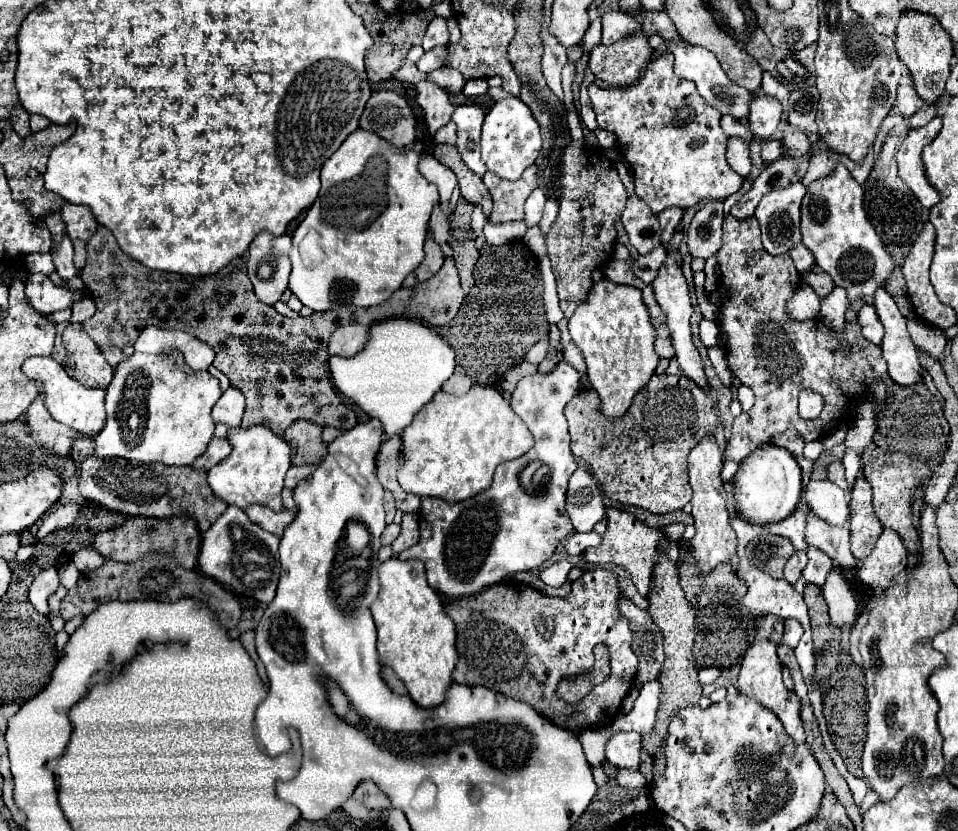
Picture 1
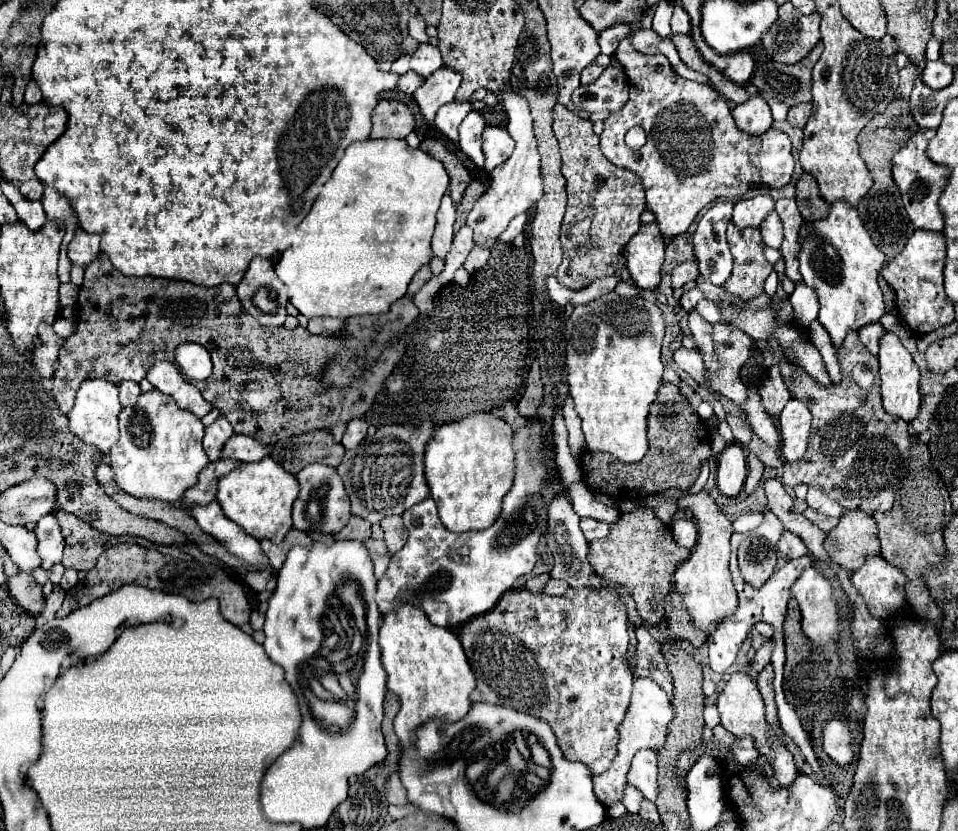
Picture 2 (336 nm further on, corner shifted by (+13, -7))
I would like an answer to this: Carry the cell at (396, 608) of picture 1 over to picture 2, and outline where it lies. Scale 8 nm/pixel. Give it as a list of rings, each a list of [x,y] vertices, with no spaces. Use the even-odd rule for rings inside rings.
[[[400,601],[396,609],[386,613],[382,619],[380,647],[382,665],[388,673],[386,687],[400,699],[400,711],[394,719],[394,729],[402,747],[412,745],[414,729],[428,719],[444,717],[452,723],[468,713],[468,695],[472,693],[476,679],[466,661],[460,639],[450,629],[430,623],[428,615],[420,607]]]

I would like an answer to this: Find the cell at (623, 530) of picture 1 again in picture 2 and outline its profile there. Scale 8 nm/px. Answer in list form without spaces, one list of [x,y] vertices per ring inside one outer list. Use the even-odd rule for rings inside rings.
[[[642,507],[632,513],[624,513],[618,517],[616,523],[610,523],[610,535],[606,539],[598,539],[590,543],[588,561],[600,577],[610,583],[624,585],[628,593],[636,601],[636,609],[640,617],[650,623],[658,625],[664,617],[664,597],[672,589],[672,575],[678,563],[686,561],[690,549],[684,549],[674,543],[672,531],[668,525],[662,525],[652,509]]]

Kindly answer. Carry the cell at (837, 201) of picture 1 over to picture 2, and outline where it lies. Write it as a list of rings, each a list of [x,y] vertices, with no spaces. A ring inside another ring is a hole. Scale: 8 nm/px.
[[[836,201],[824,219],[812,223],[810,235],[804,239],[800,249],[800,273],[806,285],[810,285],[820,303],[818,321],[830,333],[838,347],[848,329],[858,331],[860,327],[878,321],[884,311],[882,289],[878,285],[878,273],[884,265],[884,255],[872,243],[858,211],[850,203]]]

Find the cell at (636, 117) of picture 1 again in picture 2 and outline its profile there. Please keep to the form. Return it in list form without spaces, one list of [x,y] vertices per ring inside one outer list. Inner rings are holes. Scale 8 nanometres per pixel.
[[[628,37],[620,41],[616,57],[628,75],[630,99],[620,111],[610,111],[604,119],[600,149],[616,167],[640,177],[646,193],[646,211],[656,215],[664,237],[686,233],[698,211],[714,199],[738,199],[756,183],[774,189],[790,183],[794,157],[790,137],[784,131],[768,129],[762,135],[740,131],[728,103],[714,87],[678,77],[668,57],[634,51]],[[634,125],[644,127],[648,135],[640,151],[632,151],[624,143],[626,131]]]

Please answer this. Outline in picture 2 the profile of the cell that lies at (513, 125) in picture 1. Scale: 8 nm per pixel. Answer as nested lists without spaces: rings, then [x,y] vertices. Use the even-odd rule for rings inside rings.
[[[488,125],[482,133],[482,151],[486,157],[486,171],[492,171],[494,167],[502,165],[514,151],[514,141],[508,135],[504,127],[494,127]]]

